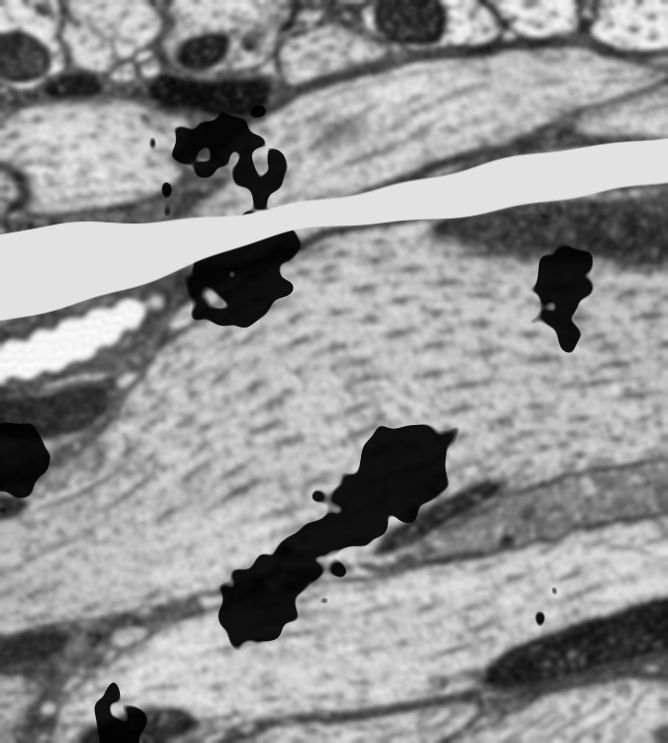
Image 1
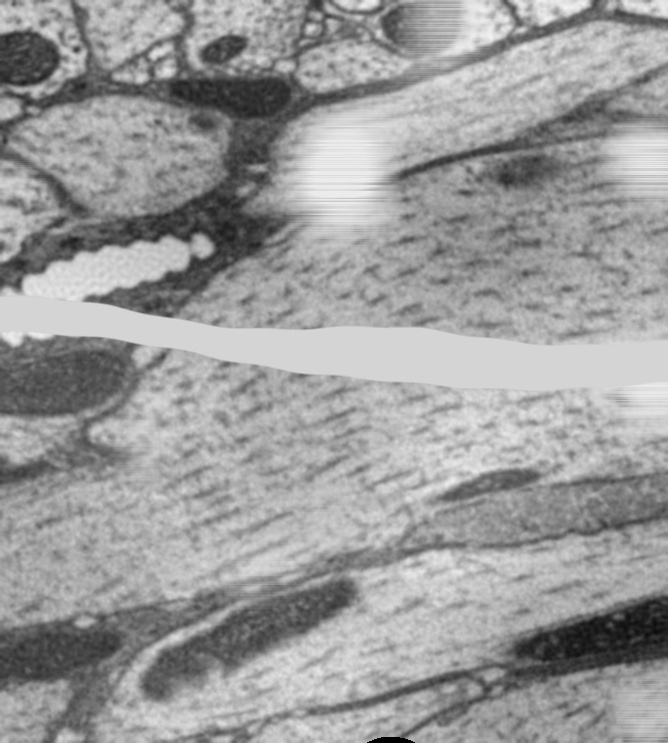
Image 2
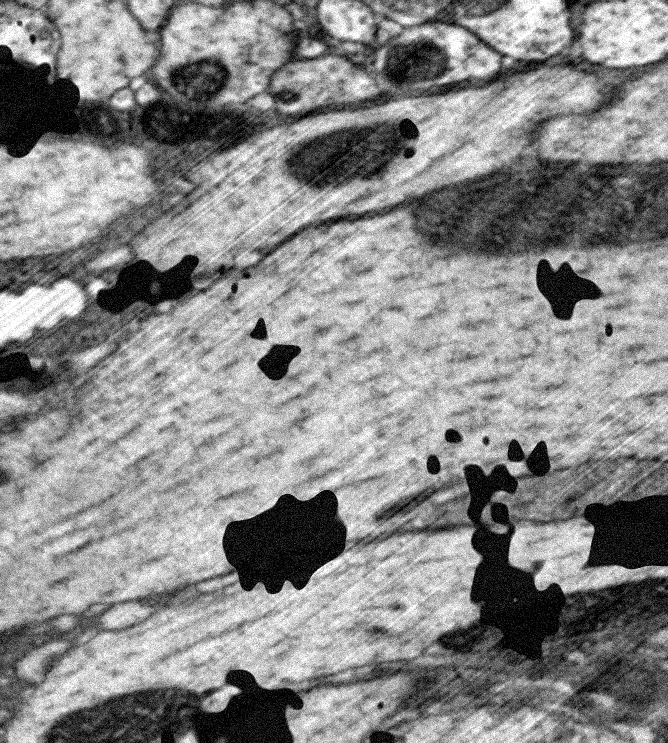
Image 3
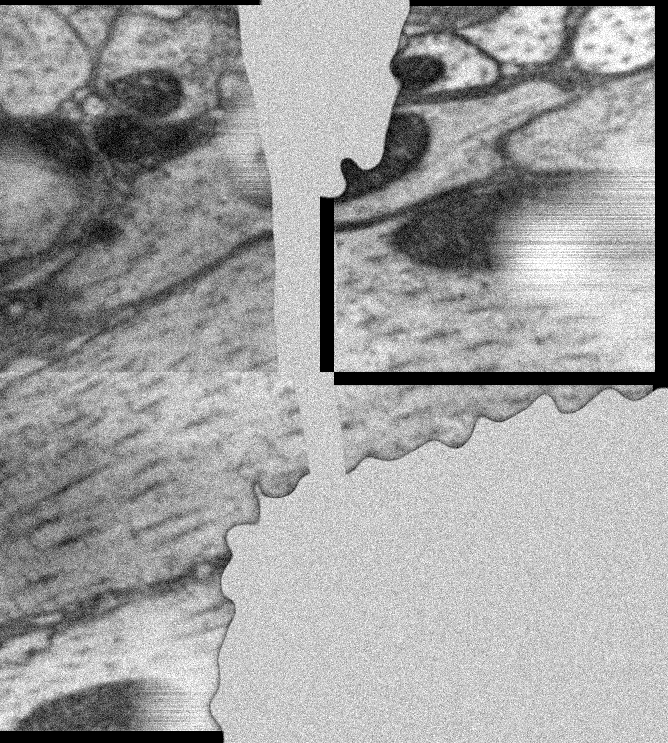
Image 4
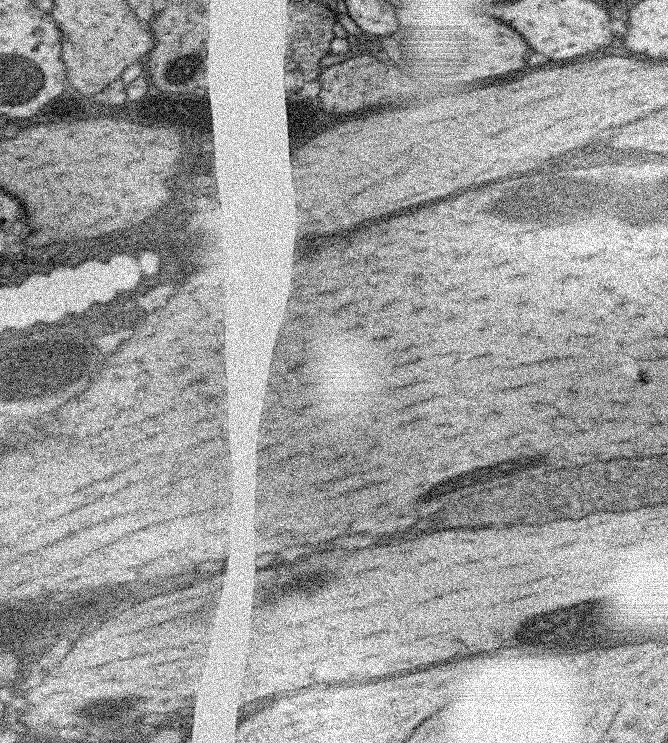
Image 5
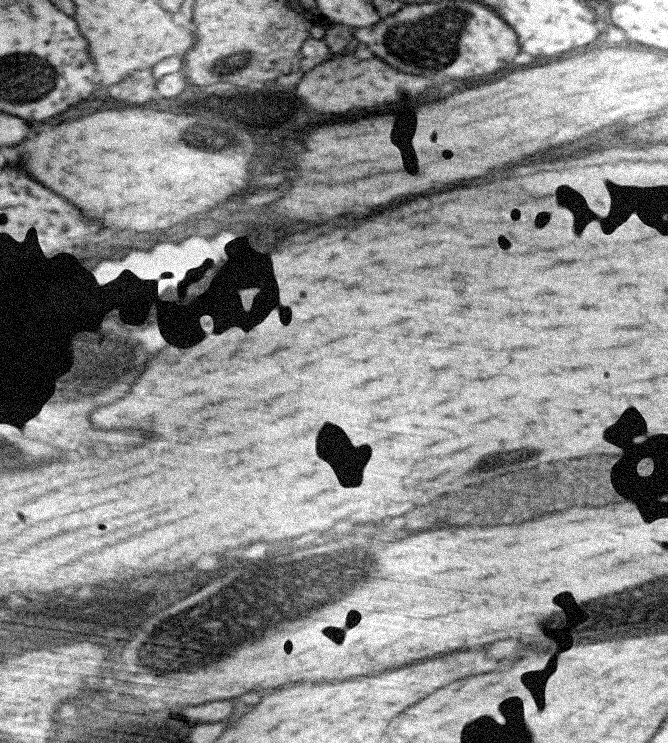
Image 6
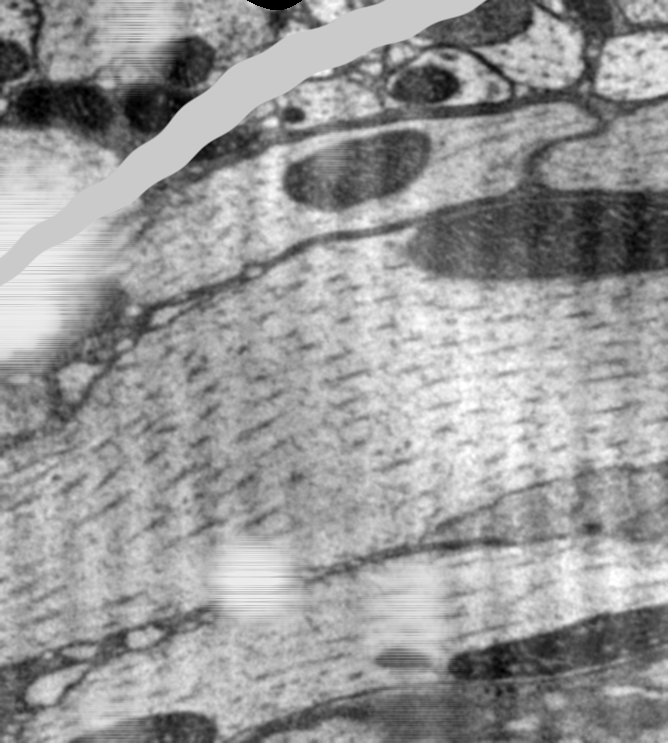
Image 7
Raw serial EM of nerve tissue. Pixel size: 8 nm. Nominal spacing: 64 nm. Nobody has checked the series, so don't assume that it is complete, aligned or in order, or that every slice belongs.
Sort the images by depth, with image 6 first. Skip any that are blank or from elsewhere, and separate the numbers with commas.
6, 2, 5, 1, 3, 7, 4

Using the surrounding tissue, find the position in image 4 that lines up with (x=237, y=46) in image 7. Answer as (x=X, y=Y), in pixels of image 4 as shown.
(x=210, y=74)

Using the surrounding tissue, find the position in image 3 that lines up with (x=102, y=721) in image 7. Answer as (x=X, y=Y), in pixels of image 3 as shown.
(x=86, y=696)

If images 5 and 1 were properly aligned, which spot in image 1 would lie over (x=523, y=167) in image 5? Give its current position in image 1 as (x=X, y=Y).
(x=498, y=142)

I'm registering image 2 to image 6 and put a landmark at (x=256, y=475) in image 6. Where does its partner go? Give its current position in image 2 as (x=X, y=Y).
(x=255, y=508)

